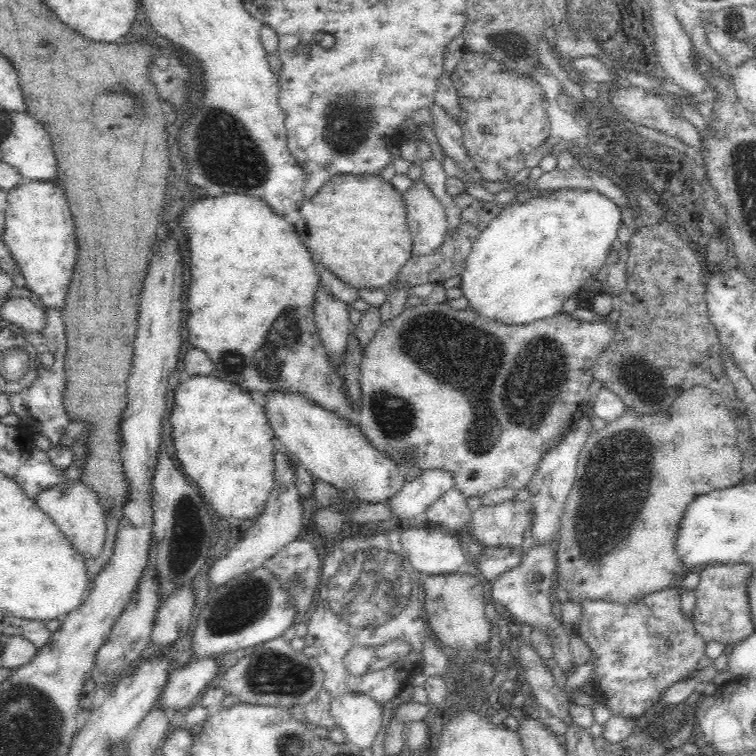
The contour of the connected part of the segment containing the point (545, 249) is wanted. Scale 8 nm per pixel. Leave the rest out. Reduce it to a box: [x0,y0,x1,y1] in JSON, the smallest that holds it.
[461,188,623,324]

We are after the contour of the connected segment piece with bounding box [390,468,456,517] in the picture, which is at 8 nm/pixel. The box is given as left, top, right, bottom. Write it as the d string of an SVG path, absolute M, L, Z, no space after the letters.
M428 468L404 483L403 489L391 500L397 514L420 517L427 508L456 484L455 474L448 468Z

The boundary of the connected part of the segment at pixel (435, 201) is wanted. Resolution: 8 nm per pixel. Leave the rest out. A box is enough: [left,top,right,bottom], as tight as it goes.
[402,180,448,257]

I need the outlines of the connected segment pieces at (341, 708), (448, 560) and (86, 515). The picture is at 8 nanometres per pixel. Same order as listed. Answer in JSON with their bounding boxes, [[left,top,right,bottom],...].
[[329,691,383,750],[400,526,471,576],[34,479,106,558]]

